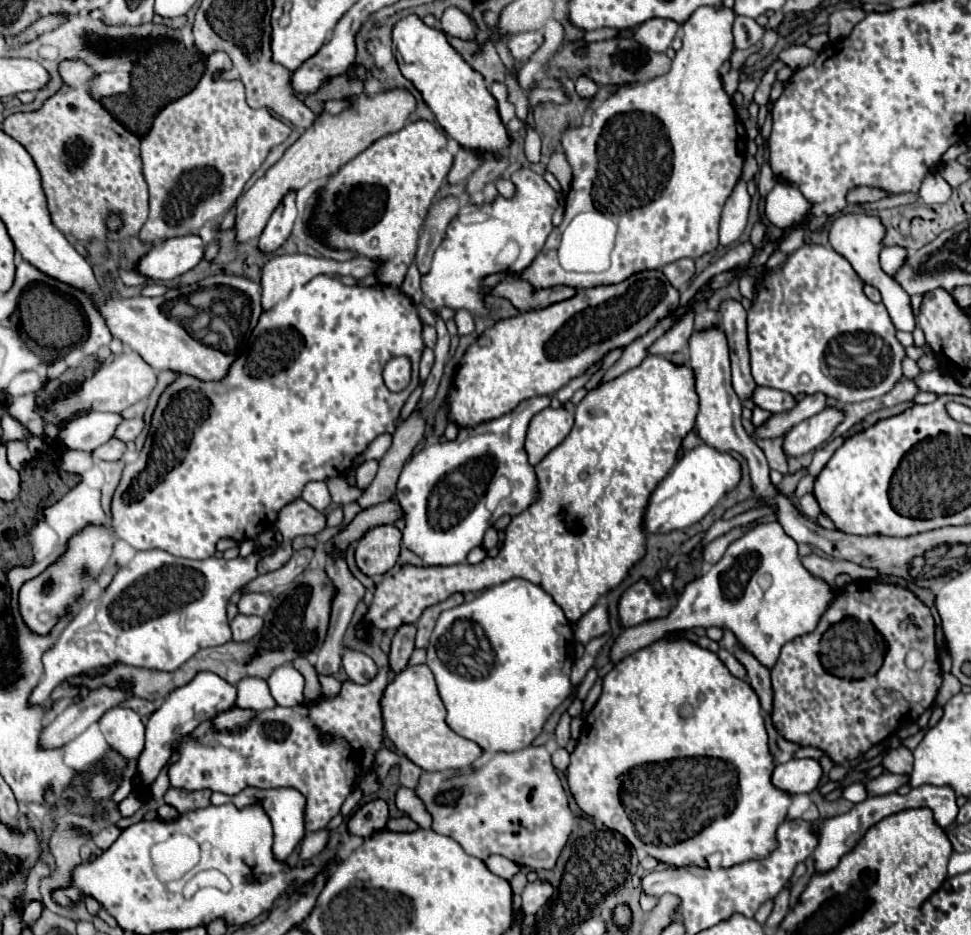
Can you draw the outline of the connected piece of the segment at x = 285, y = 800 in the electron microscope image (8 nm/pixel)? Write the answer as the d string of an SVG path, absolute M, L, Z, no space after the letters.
M249 787L247 791L239 793L239 795L223 795L223 793L213 793L211 803L213 805L223 805L227 801L233 801L237 807L249 807L249 805L259 805L267 811L273 831L275 831L275 845L273 845L273 855L275 859L279 859L281 863L287 861L287 857L295 851L295 847L303 841L305 837L305 803L307 799L303 799L303 795L299 795L299 791L295 791L293 787L279 787L279 789L271 789L271 791L255 791L255 787Z

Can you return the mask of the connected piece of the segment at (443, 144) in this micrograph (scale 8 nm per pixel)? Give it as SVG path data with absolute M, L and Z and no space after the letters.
M415 121L391 135L385 135L347 165L343 165L335 175L329 177L327 185L319 189L317 205L313 207L311 217L311 235L329 249L353 251L367 259L375 259L379 263L379 271L375 271L377 281L389 287L401 287L407 267L411 265L417 251L419 229L451 165L453 155L447 151L447 139L429 121Z

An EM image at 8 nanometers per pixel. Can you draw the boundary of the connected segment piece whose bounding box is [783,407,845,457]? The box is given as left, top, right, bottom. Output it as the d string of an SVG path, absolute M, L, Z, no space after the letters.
M825 407L817 415L795 425L783 441L785 455L797 457L797 455L805 455L805 453L821 447L823 443L827 443L831 439L833 431L837 429L837 425L843 419L845 419L845 411L841 411L837 407Z

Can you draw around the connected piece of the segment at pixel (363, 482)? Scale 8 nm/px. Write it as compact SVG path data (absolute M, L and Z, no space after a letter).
M365 461L365 463L361 463L361 465L357 467L357 473L355 473L357 487L359 487L359 489L367 487L367 485L373 481L375 473L377 473L377 461Z

